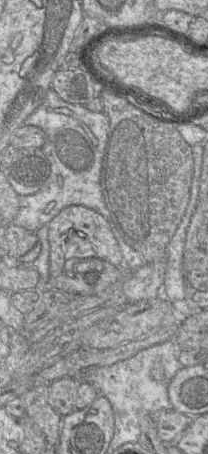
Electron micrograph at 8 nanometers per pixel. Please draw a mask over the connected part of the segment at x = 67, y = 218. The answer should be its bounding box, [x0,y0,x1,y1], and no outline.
[48,205,123,277]

